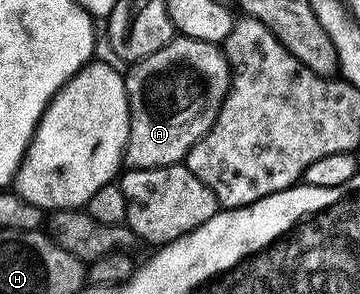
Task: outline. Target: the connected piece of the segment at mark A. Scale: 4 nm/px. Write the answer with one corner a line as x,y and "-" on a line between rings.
176,36
153,55
134,62
126,70
127,102
131,104
129,135
123,149
122,164
127,169
159,169
162,165
177,165
188,151
211,129
212,110
218,111
227,93
229,62
218,44
198,41
192,37

